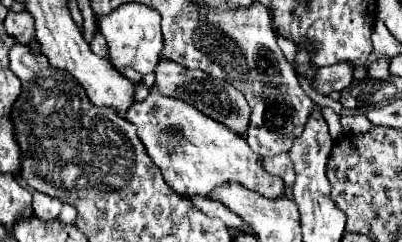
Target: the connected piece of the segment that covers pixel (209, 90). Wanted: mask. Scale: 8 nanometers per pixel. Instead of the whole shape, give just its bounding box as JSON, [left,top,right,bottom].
[153,59,251,135]

